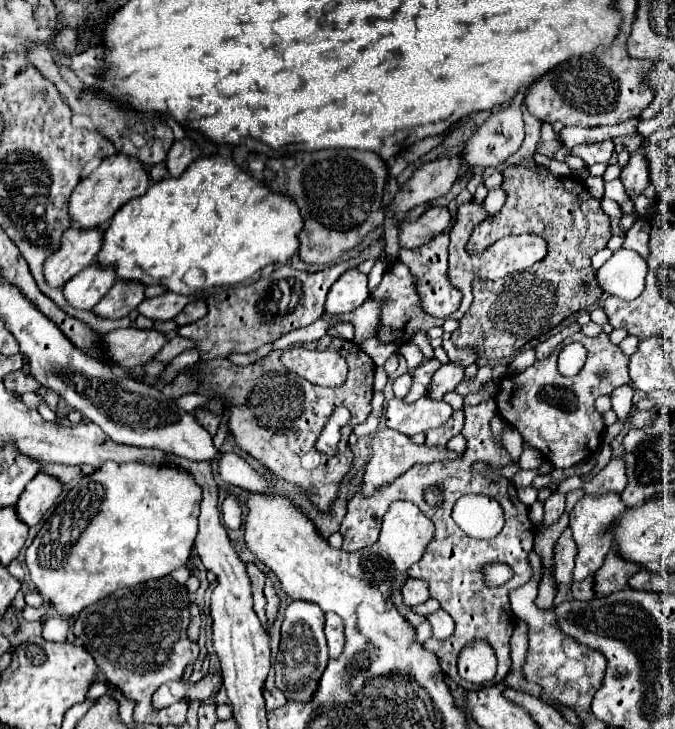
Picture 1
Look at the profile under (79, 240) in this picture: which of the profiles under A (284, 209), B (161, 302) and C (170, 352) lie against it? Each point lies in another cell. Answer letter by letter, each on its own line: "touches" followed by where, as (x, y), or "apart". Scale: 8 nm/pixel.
A: touches (101, 245)
B: apart
C: apart

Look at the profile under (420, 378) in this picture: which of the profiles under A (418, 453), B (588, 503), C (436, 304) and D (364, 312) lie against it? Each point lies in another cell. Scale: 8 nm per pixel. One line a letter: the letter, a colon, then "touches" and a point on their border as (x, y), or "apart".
A: apart
B: apart
C: apart
D: apart

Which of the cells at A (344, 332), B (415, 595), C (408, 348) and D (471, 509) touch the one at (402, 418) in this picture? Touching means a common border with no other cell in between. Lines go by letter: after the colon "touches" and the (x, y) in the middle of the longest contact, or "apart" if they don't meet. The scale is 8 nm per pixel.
A: apart
B: apart
C: apart
D: apart

